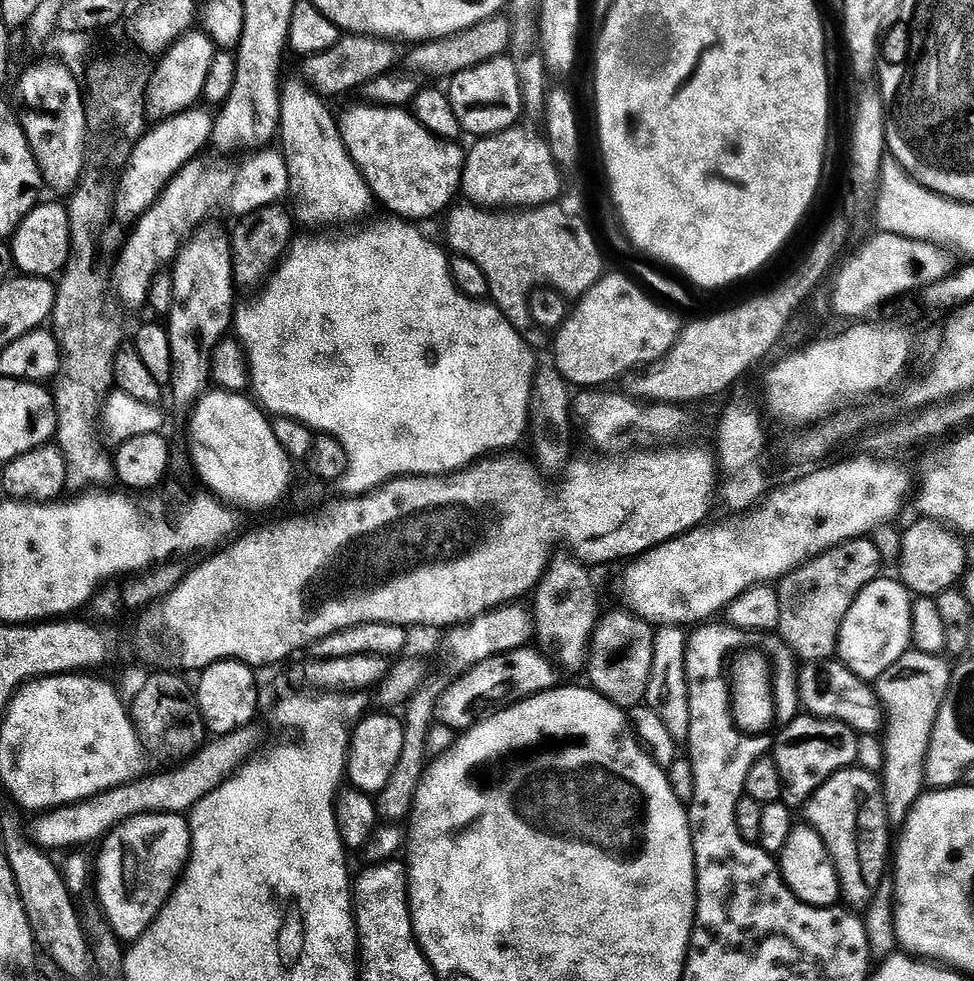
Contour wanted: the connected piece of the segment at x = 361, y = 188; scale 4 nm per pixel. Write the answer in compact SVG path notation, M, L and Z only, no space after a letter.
M297 78L283 81L280 100L278 140L284 143L282 153L287 160L291 187L308 207L309 218L325 220L325 225L330 226L334 220L356 220L366 215L368 207L374 204L372 191L346 150L337 117L324 105L325 97Z

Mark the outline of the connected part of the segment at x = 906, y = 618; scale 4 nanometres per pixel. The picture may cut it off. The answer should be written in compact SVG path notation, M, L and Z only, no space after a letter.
M881 578L870 582L858 598L854 598L854 606L846 613L846 622L842 622L838 656L847 664L850 671L858 678L869 682L880 679L902 654L913 647L912 642L912 605L913 593L899 579Z

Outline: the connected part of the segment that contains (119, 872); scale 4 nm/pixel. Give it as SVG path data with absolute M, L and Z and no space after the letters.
M175 812L132 815L129 820L121 820L120 825L104 837L99 848L96 864L94 860L94 876L96 872L100 908L118 939L137 940L156 921L188 866L188 857L192 855L189 821Z

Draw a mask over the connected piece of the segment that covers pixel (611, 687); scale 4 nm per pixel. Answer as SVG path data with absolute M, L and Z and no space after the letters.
M630 610L623 611L605 611L597 620L586 657L587 683L616 707L631 710L641 707L648 695L656 632L641 616L635 616Z

